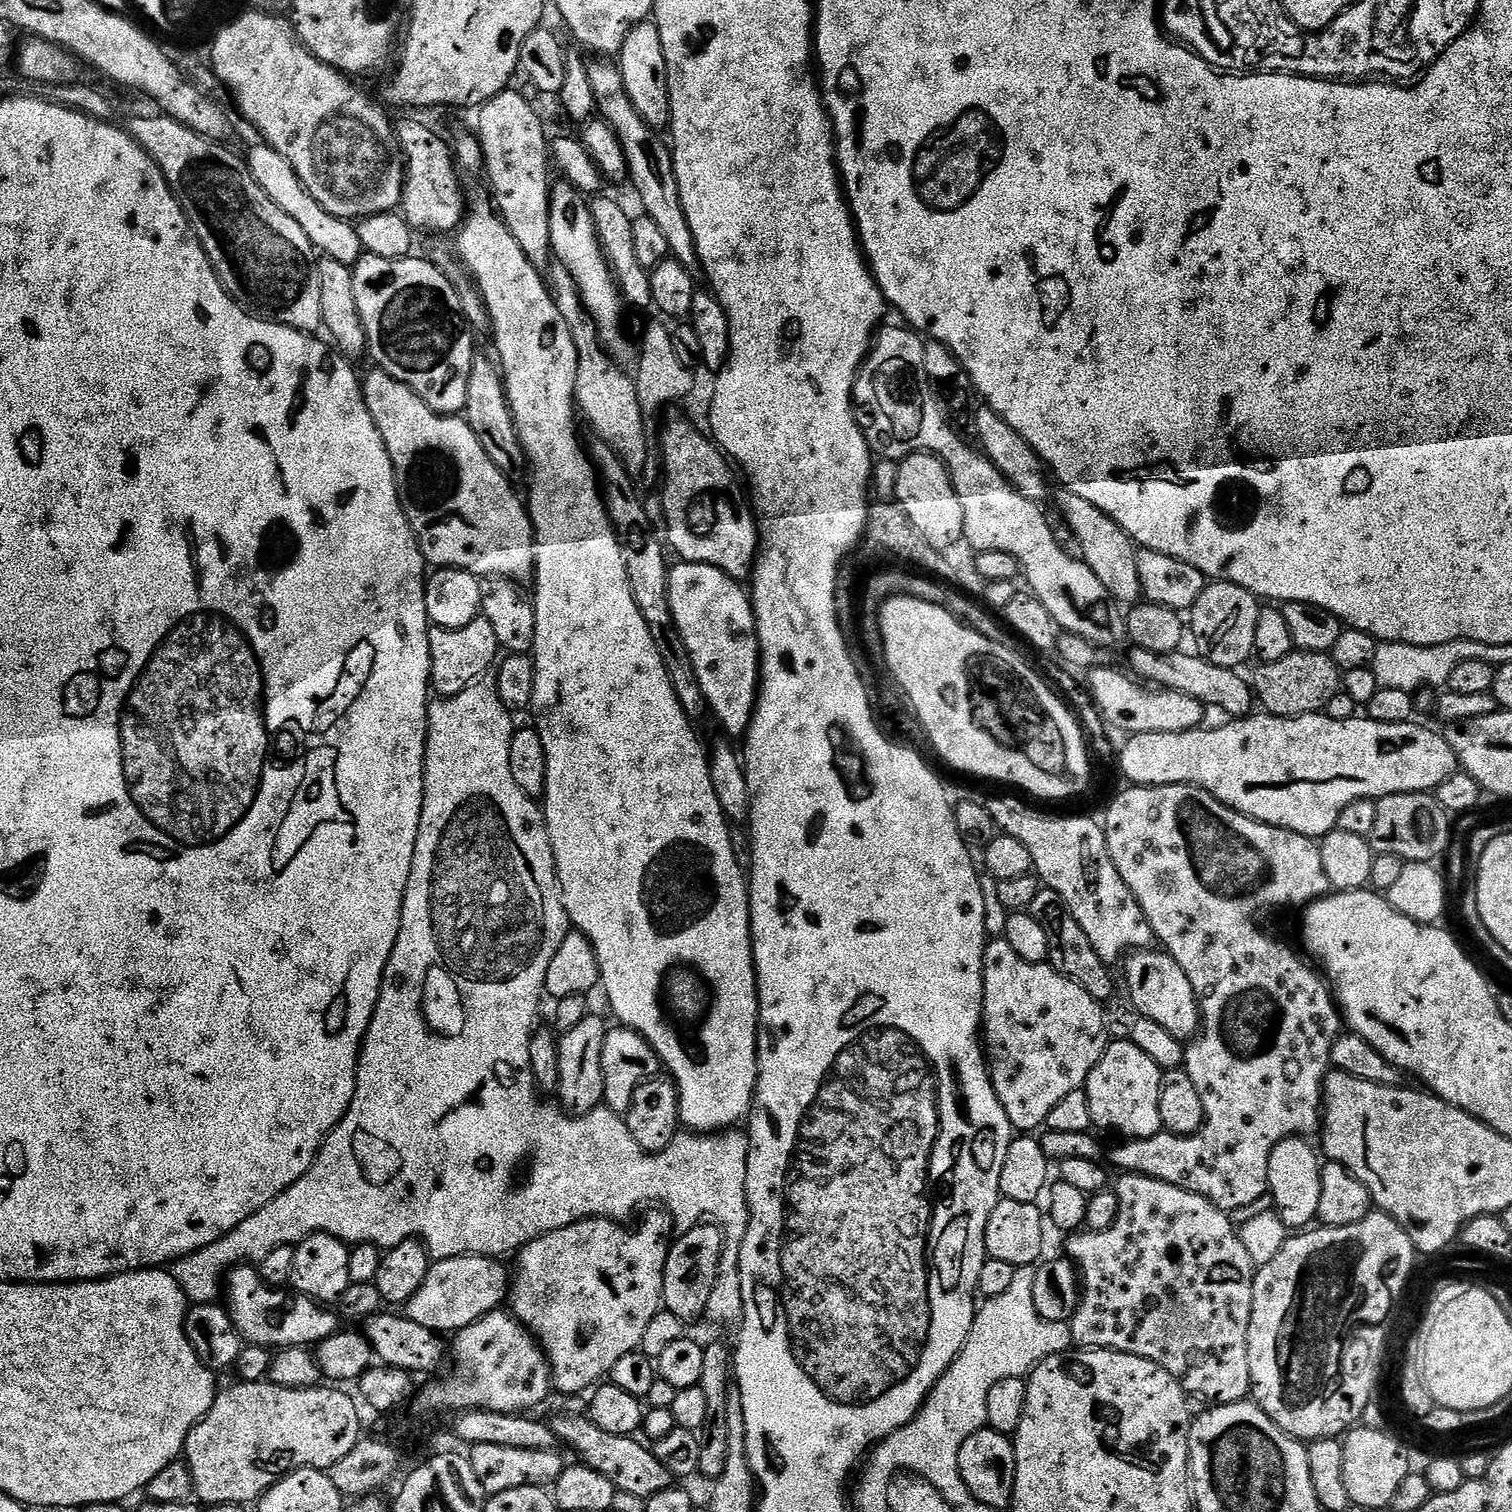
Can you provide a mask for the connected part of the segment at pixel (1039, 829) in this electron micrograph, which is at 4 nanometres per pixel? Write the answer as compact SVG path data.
M989 799L987 805L996 819L997 829L1003 835L1018 838L1018 842L1022 842L1022 846L1030 850L1035 875L1040 877L1046 887L1062 897L1064 907L1071 912L1078 926L1086 930L1086 938L1090 938L1090 946L1098 950L1105 964L1115 965L1114 962L1119 956L1124 958L1137 950L1148 950L1153 947L1152 928L1148 925L1148 919L1144 917L1142 906L1120 877L1110 856L1104 829L1097 821L1095 824L1084 816L1039 816L1034 809L1027 808L1020 800Z

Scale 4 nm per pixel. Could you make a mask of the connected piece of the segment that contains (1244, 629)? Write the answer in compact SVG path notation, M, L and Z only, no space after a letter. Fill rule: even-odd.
M1212 582L1205 587L1198 602L1190 609L1190 628L1208 647L1206 656L1220 667L1239 669L1256 650L1256 635L1260 618L1261 601L1250 590L1237 584Z

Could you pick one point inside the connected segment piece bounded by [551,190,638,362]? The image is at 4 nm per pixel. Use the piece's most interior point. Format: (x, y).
(575, 237)

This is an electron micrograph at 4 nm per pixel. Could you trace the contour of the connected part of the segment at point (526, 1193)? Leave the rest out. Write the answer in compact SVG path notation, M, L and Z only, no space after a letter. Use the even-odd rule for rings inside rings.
M473 686L473 687L471 687L471 688L468 688L468 689L466 689L466 691L465 691L465 692L460 692L460 693L459 693L459 694L457 694L457 695L456 695L456 696L450 696L450 697L447 697L447 698L444 698L444 699L440 699L440 698L436 698L436 699L433 699L433 700L432 700L432 701L431 701L431 703L429 703L429 706L428 706L428 749L427 749L427 750L426 750L426 754L425 754L425 755L424 755L424 809L423 809L423 810L422 810L422 822L421 822L421 823L420 823L420 829L419 829L419 830L418 830L418 842L417 842L417 843L416 843L416 849L415 849L415 850L414 850L414 862L413 862L413 863L412 863L412 873L411 873L411 874L410 874L410 882L409 882L409 883L408 883L408 889L407 889L407 890L406 890L406 894L405 894L405 895L404 895L404 909L403 909L403 910L402 910L402 918L401 918L401 919L400 919L400 933L399 933L399 934L398 934L398 938L397 938L397 939L396 939L396 945L395 945L395 946L394 946L394 950L393 950L393 951L392 951L392 957L390 957L390 958L389 958L389 960L388 960L388 965L387 965L387 966L386 966L386 970L385 970L385 971L384 971L384 984L383 984L383 986L381 986L381 988L380 988L380 1001L379 1001L379 1002L378 1002L378 1003L377 1003L377 1004L376 1004L376 1009L375 1009L375 1010L374 1010L374 1014L373 1014L373 1015L372 1015L372 1021L371 1021L371 1022L370 1022L370 1026L369 1026L369 1027L368 1027L368 1032L367 1032L367 1034L365 1034L365 1036L364 1036L364 1046L363 1046L363 1048L361 1048L361 1049L360 1049L360 1065L359 1065L359 1066L358 1066L358 1070L357 1070L357 1071L356 1071L356 1094L355 1094L355 1096L354 1096L354 1098L353 1098L353 1099L352 1099L352 1105L351 1105L351 1106L349 1106L349 1108L348 1108L348 1112L347 1112L347 1113L346 1113L346 1114L345 1114L345 1115L344 1115L344 1116L343 1116L343 1117L342 1117L342 1119L341 1119L341 1120L340 1120L340 1125L339 1125L339 1126L338 1126L338 1127L337 1127L337 1128L336 1128L336 1129L334 1129L334 1130L333 1130L333 1132L331 1132L331 1133L330 1133L330 1134L329 1134L329 1135L328 1135L328 1139L327 1139L327 1140L325 1140L325 1141L324 1141L324 1144L323 1144L323 1146L321 1146L321 1147L320 1147L320 1152L319 1152L319 1153L318 1153L318 1155L317 1155L317 1156L316 1156L316 1161L314 1161L314 1162L313 1162L313 1163L312 1163L312 1169L311 1169L311 1170L309 1170L309 1171L308 1171L308 1172L307 1172L307 1174L306 1174L306 1175L305 1175L305 1176L303 1176L303 1177L302 1177L302 1179L300 1179L300 1180L299 1180L299 1181L298 1181L298 1182L294 1182L294 1186L290 1186L290 1187L289 1187L289 1188L287 1188L287 1190L285 1190L285 1191L284 1191L284 1192L283 1192L283 1193L282 1193L282 1194L278 1194L278 1198L274 1198L274 1199L273 1199L273 1200L272 1200L272 1201L270 1201L270 1203L269 1203L269 1204L268 1204L268 1205L266 1205L266 1206L265 1206L265 1207L264 1207L264 1208L263 1208L263 1209L262 1209L262 1210L258 1210L258 1211L257 1211L257 1212L256 1212L256 1213L255 1213L255 1214L253 1214L253 1215L252 1215L252 1216L251 1216L251 1217L250 1217L250 1218L246 1218L246 1222L242 1222L242 1223L241 1223L241 1224L240 1224L240 1225L239 1225L239 1226L238 1226L238 1227L237 1227L237 1228L235 1228L235 1229L234 1229L234 1230L230 1230L230 1234L226 1234L226 1235L225 1235L225 1236L223 1236L223 1237L222 1237L222 1238L218 1238L218 1242L210 1242L210 1246L206 1246L206 1247L205 1247L205 1248L203 1248L203 1249L202 1249L202 1250L198 1250L198 1251L197 1251L197 1252L192 1252L192 1253L190 1253L190 1254L189 1254L189 1255L188 1255L188 1256L186 1256L186 1257L184 1257L184 1259L183 1259L183 1260L177 1260L177 1261L175 1261L175 1263L173 1263L173 1264L172 1264L172 1265L171 1265L171 1268L170 1268L170 1271L171 1271L171 1273L172 1273L172 1277L173 1277L173 1278L175 1278L175 1279L176 1279L176 1281L177 1281L177 1282L178 1282L178 1286L182 1286L182 1290L183 1290L183 1291L184 1291L184 1296L185 1296L185 1297L186 1297L186 1299L188 1299L188 1301L189 1301L189 1302L191 1302L191 1303L192 1303L192 1304L215 1304L215 1303L217 1303L217 1301L219 1301L219 1300L220 1300L220 1299L221 1299L221 1296L222 1296L222 1285L223 1285L223 1284L224 1284L224 1283L225 1283L225 1280L226 1280L226 1273L227 1273L227 1272L228 1272L228 1271L229 1271L229 1270L231 1270L231 1269L233 1269L233 1268L235 1268L235 1267L237 1267L237 1266L239 1266L239 1265L242 1265L242 1264L251 1264L251 1265L253 1265L253 1266L259 1266L259 1265L260 1265L260 1263L261 1263L261 1262L262 1262L262 1261L263 1261L263 1260L264 1260L264 1259L265 1259L265 1258L266 1258L266 1254L271 1254L271 1252L273 1252L273 1250L278 1250L278 1246L286 1246L286 1245L287 1245L287 1244L291 1244L291 1245L293 1245L293 1246L295 1246L295 1245L298 1245L298 1244L301 1244L301 1243L302 1243L302 1241L303 1241L303 1240L304 1240L304 1239L305 1239L305 1238L306 1238L306 1237L307 1237L307 1236L313 1236L313 1234L314 1234L314 1233L316 1233L316 1232L325 1232L325 1233L326 1233L326 1234L330 1234L330 1235L331 1235L331 1236L333 1236L333 1237L334 1237L334 1238L338 1238L338 1239L339 1239L339 1240L342 1240L342 1241L344 1241L344 1243L345 1243L345 1244L347 1244L347 1245L349 1245L349 1246L355 1246L355 1245L357 1245L357 1244L375 1244L375 1245L376 1245L376 1247L377 1247L377 1248L379 1248L379 1249L381 1249L381 1250L387 1250L387 1249L390 1249L390 1248L393 1248L393 1247L394 1247L394 1246L398 1246L398 1245L399 1245L399 1244L401 1244L401 1243L402 1243L402 1242L406 1242L406 1241L407 1241L407 1240L415 1240L415 1239L417 1239L417 1240L419 1240L419 1241L421 1241L421 1242L423 1242L423 1243L424 1243L424 1244L425 1244L425 1245L426 1245L426 1247L427 1247L427 1249L428 1249L428 1255L429 1255L429 1257L431 1257L431 1259L432 1259L432 1260L433 1260L433 1261L437 1261L437 1260L449 1260L449 1259L450 1259L450 1258L454 1258L454 1257L455 1257L455 1256L491 1256L491 1257L493 1257L493 1258L504 1258L504 1257L507 1257L507 1255L506 1255L506 1254L507 1254L507 1252L512 1252L512 1254L516 1254L516 1253L519 1253L519 1251L520 1251L520 1249L522 1249L522 1248L524 1248L524 1247L526 1247L526 1245L528 1245L528 1243L529 1243L529 1242L530 1242L530 1241L532 1241L532 1240L537 1240L537 1239L538 1239L538 1237L539 1237L539 1236L545 1236L545 1235L546 1235L546 1234L550 1234L550 1233L551 1233L551 1232L553 1232L553 1231L554 1231L554 1230L562 1230L562 1229L563 1229L563 1228L565 1228L565 1227L566 1227L566 1226L570 1226L570 1225L571 1225L571 1224L577 1224L577 1222L579 1222L579 1220L586 1220L586 1219L589 1219L589 1218L599 1218L599 1219L601 1219L601 1220L615 1220L615 1221L617 1221L617 1222L624 1222L624 1221L627 1221L627 1219L626 1219L626 1218L627 1218L627 1216L628 1216L628 1215L630 1215L630 1214L631 1214L631 1212L632 1212L632 1211L634 1211L634 1210L635 1210L635 1208L636 1208L636 1207L638 1207L638 1206L639 1206L639 1204L648 1204L648 1203L652 1203L652 1204L648 1204L648 1205L652 1205L652 1206L663 1206L663 1207L664 1207L664 1208L665 1208L665 1209L666 1209L666 1211L667 1211L667 1213L668 1213L668 1215L669 1215L669 1216L671 1216L671 1217L672 1217L672 1219L673 1219L673 1221L674 1221L674 1224L675 1224L675 1227L676 1227L676 1228L677 1228L677 1229L680 1229L680 1230L687 1230L687 1229L690 1229L690 1228L694 1228L694 1227L696 1227L696 1225L697 1225L697 1224L699 1224L699 1223L701 1223L701 1221L703 1221L703 1220L704 1220L704 1219L705 1219L705 1218L711 1218L711 1219L712 1219L712 1220L713 1220L713 1221L716 1221L716 1222L719 1222L719 1223L720 1223L720 1224L721 1224L721 1225L722 1225L722 1227L723 1227L723 1229L724 1229L724 1231L725 1231L725 1233L726 1233L726 1247L725 1247L725 1250L724 1250L724 1258L723 1258L723 1260L721 1260L721 1261L720 1261L720 1277L718 1277L718 1278L717 1278L717 1279L716 1279L716 1285L715 1285L715 1286L714 1286L714 1290L713 1290L713 1291L712 1291L712 1294L711 1294L711 1296L710 1296L710 1302L709 1302L709 1303L708 1303L708 1310L707 1310L707 1315L708 1315L708 1316L709 1316L709 1317L711 1317L711 1316L713 1316L713 1318L714 1318L714 1319L716 1319L716 1320L717 1320L717 1322L718 1322L718 1323L720 1323L720 1324L732 1324L732 1323L734 1323L734 1322L735 1322L735 1320L736 1320L736 1323L737 1323L737 1321L739 1321L739 1320L740 1320L740 1319L741 1319L741 1317L743 1317L743 1315L744 1315L744 1299L743 1299L743 1298L742 1298L742 1286L741 1286L741 1285L740 1285L740 1243L741 1243L741 1242L743 1242L743 1240L744 1240L744 1235L745 1235L745 1234L746 1234L746 1232L747 1232L747 1230L748 1230L748 1221L749 1221L749 1219L750 1219L750 1213L749 1213L749 1210L748 1210L748 1201L747 1201L747 1199L746 1199L746 1193L745 1193L745 1191L744 1191L744 1187L745 1187L745 1186L746 1186L746 1178L747 1178L747 1177L748 1177L748 1146L749 1146L749 1143L750 1143L750 1140L749 1140L749 1137L748 1137L748 1136L747 1136L747 1135L745 1135L745 1133L744 1133L744 1136L743 1136L743 1134L742 1134L742 1133L740 1133L740 1130L725 1130L725 1131L723 1131L723 1132L718 1132L718 1133L715 1133L715 1134L697 1134L697 1133L695 1133L695 1132L693 1132L693 1131L691 1131L691 1130L688 1130L688 1131L685 1131L685 1132L684 1132L684 1133L683 1133L683 1134L678 1134L678 1135L677 1135L677 1136L676 1136L676 1137L674 1137L674 1138L673 1138L673 1139L672 1139L672 1141L671 1141L671 1142L670 1142L670 1146L666 1146L666 1150L662 1150L662 1151L661 1151L661 1152L658 1152L658 1153L655 1153L655 1154L653 1154L653 1153L651 1153L651 1152L646 1152L646 1151L644 1151L644 1148L643 1148L643 1147L642 1147L642 1146L638 1146L638 1142L634 1142L634 1134L630 1134L630 1130L629 1130L629 1129L628 1129L628 1122L627 1122L627 1119L625 1119L625 1117L624 1117L624 1116L623 1116L623 1115L621 1115L621 1113L619 1113L619 1112L612 1112L612 1111L610 1111L610 1110L609 1110L609 1109L608 1109L608 1108L607 1108L607 1106L601 1106L601 1107L599 1107L599 1108L596 1108L596 1109L595 1109L595 1110L594 1110L594 1111L592 1111L592 1112L585 1112L585 1113L583 1113L583 1114L569 1114L569 1113L568 1113L568 1112L567 1112L567 1111L565 1111L565 1109L564 1109L564 1108L563 1108L563 1107L560 1107L560 1106L557 1106L557 1108L555 1108L555 1106L554 1106L554 1105L552 1105L552 1104L543 1104L543 1102L542 1102L542 1101L540 1101L540 1100L539 1100L539 1098L540 1098L540 1099L541 1099L541 1097L540 1097L540 1096L539 1096L539 1095L538 1095L538 1085L537 1085L537 1083L536 1083L536 1075L535 1075L535 1073L533 1073L533 1072L532 1072L532 1050L533 1050L533 1047L534 1047L534 1039L533 1039L533 1040L532 1040L532 1027L534 1027L534 1026L535 1026L535 1024L536 1024L536 1015L538 1015L538 1014L539 1014L539 1012L540 1012L540 999L542 999L542 998L543 998L543 999L545 999L545 996L546 996L546 987L545 987L545 984L546 984L546 982L547 982L547 974L548 974L548 971L549 971L549 970L550 970L550 968L551 968L551 963L552 963L552 962L554 962L554 956L555 956L555 955L556 955L556 954L558 954L558 952L559 952L559 950L560 950L560 947L562 947L562 945L564 945L564 940L565 940L565 939L566 939L566 937L567 937L567 936L568 936L568 933L569 933L569 931L570 931L570 919L569 919L569 916L568 916L568 910L567 910L567 908L566 908L566 906L565 906L565 905L564 905L564 898L563 898L563 895L562 895L562 893L561 893L561 891L560 891L560 878L559 878L559 875L558 875L558 873L557 873L557 870L556 870L556 858L555 858L555 856L554 856L554 850L553 850L553 849L552 849L552 839L551 839L551 838L550 838L550 834L549 834L549 833L548 833L548 821L547 821L547 820L545 820L545 819L544 819L544 814L543 814L543 811L542 811L542 808L541 808L541 805L540 805L540 804L539 804L539 803L537 803L537 801L536 801L536 800L535 800L535 799L533 799L533 797L531 797L531 796L528 796L528 795L527 795L527 794L525 794L525 792L524 792L524 791L523 791L523 790L522 790L522 786L518 786L518 782L514 782L514 774L513 774L513 773L512 773L512 770L511 770L511 746L512 746L512 743L513 743L513 737L514 737L514 727L513 727L513 728L512 728L512 716L511 716L511 714L513 714L513 713L512 713L512 712L511 712L511 711L509 711L509 709L508 709L508 708L507 708L507 707L506 707L506 705L505 705L505 704L504 704L504 703L503 703L503 701L501 701L501 700L500 700L500 695L499 695L499 693L498 693L498 692L497 692L497 691L496 691L496 690L490 690L490 692L487 692L487 690L486 690L486 689L484 689L484 688L480 688L480 687L481 687L481 686ZM528 1159L532 1159L532 1169L530 1169L530 1170L529 1170L529 1172L528 1172L528 1180L524 1180L524 1181L522 1181L522 1182L521 1182L521 1184L520 1184L520 1185L518 1185L518 1186L517 1186L517 1188L516 1188L516 1184L515 1184L515 1182L514 1182L514 1181L512 1181L512 1175L514 1175L514 1174L515 1174L515 1172L516 1172L516 1171L518 1171L518 1170L519 1170L519 1168L520 1168L520 1163L522 1163L522 1162L523 1162L523 1160L528 1160Z

